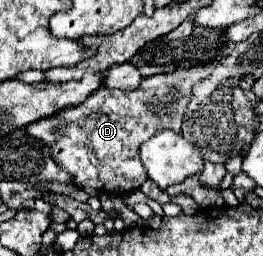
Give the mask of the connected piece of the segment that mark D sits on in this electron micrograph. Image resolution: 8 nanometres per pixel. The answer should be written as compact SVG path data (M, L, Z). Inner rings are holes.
M222 51L210 65L148 77L136 91L102 87L80 107L70 107L70 111L64 111L64 115L54 115L52 119L40 119L40 123L32 123L32 127L26 127L26 131L28 135L36 135L52 147L56 163L74 175L74 185L90 185L112 195L126 195L148 179L138 155L140 145L160 129L172 129L180 133L192 87L210 75L214 65L220 63L224 55L226 51ZM82 145L86 147L86 155L82 155Z

